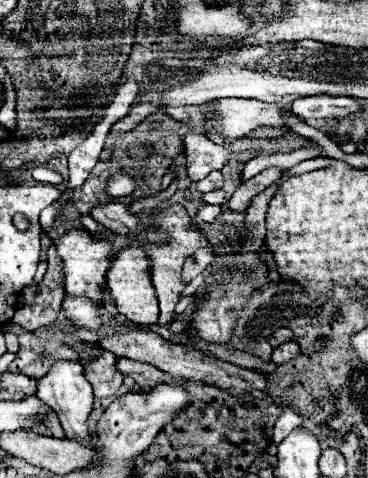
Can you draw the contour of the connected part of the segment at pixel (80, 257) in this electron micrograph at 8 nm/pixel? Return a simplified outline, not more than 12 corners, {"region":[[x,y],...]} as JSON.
{"region":[[88,230],[56,240],[64,292],[104,302],[118,250]]}

